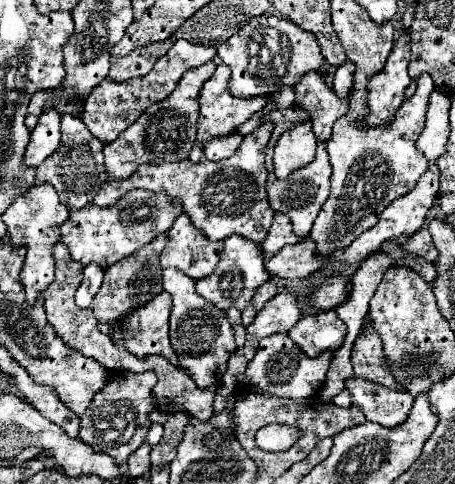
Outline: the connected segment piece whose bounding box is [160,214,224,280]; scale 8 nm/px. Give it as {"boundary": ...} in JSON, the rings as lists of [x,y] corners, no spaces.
{"boundary":[[[180,214],[168,230],[168,244],[160,254],[160,266],[174,266],[198,280],[216,270],[224,246],[222,242],[210,242],[206,236],[200,236],[188,220],[186,214]]]}

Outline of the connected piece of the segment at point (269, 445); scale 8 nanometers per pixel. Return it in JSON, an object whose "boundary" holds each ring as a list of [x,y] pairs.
{"boundary":[[[282,424],[264,426],[256,434],[258,448],[262,448],[266,452],[288,450],[296,440],[298,440],[298,432],[294,428],[290,428],[290,426],[282,426]]]}

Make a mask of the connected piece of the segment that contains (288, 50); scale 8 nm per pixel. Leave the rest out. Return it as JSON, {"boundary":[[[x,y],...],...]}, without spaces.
{"boundary":[[[272,14],[252,18],[250,24],[218,46],[218,56],[232,70],[230,92],[238,98],[272,96],[280,92],[282,86],[296,86],[308,70],[322,72],[326,66],[316,36]]]}

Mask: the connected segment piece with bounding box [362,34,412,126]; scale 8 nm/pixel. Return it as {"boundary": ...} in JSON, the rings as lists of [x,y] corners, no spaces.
{"boundary":[[[402,34],[384,66],[382,72],[368,80],[368,114],[364,116],[364,126],[384,126],[394,120],[396,110],[404,102],[404,90],[412,82],[408,76],[408,34]]]}

